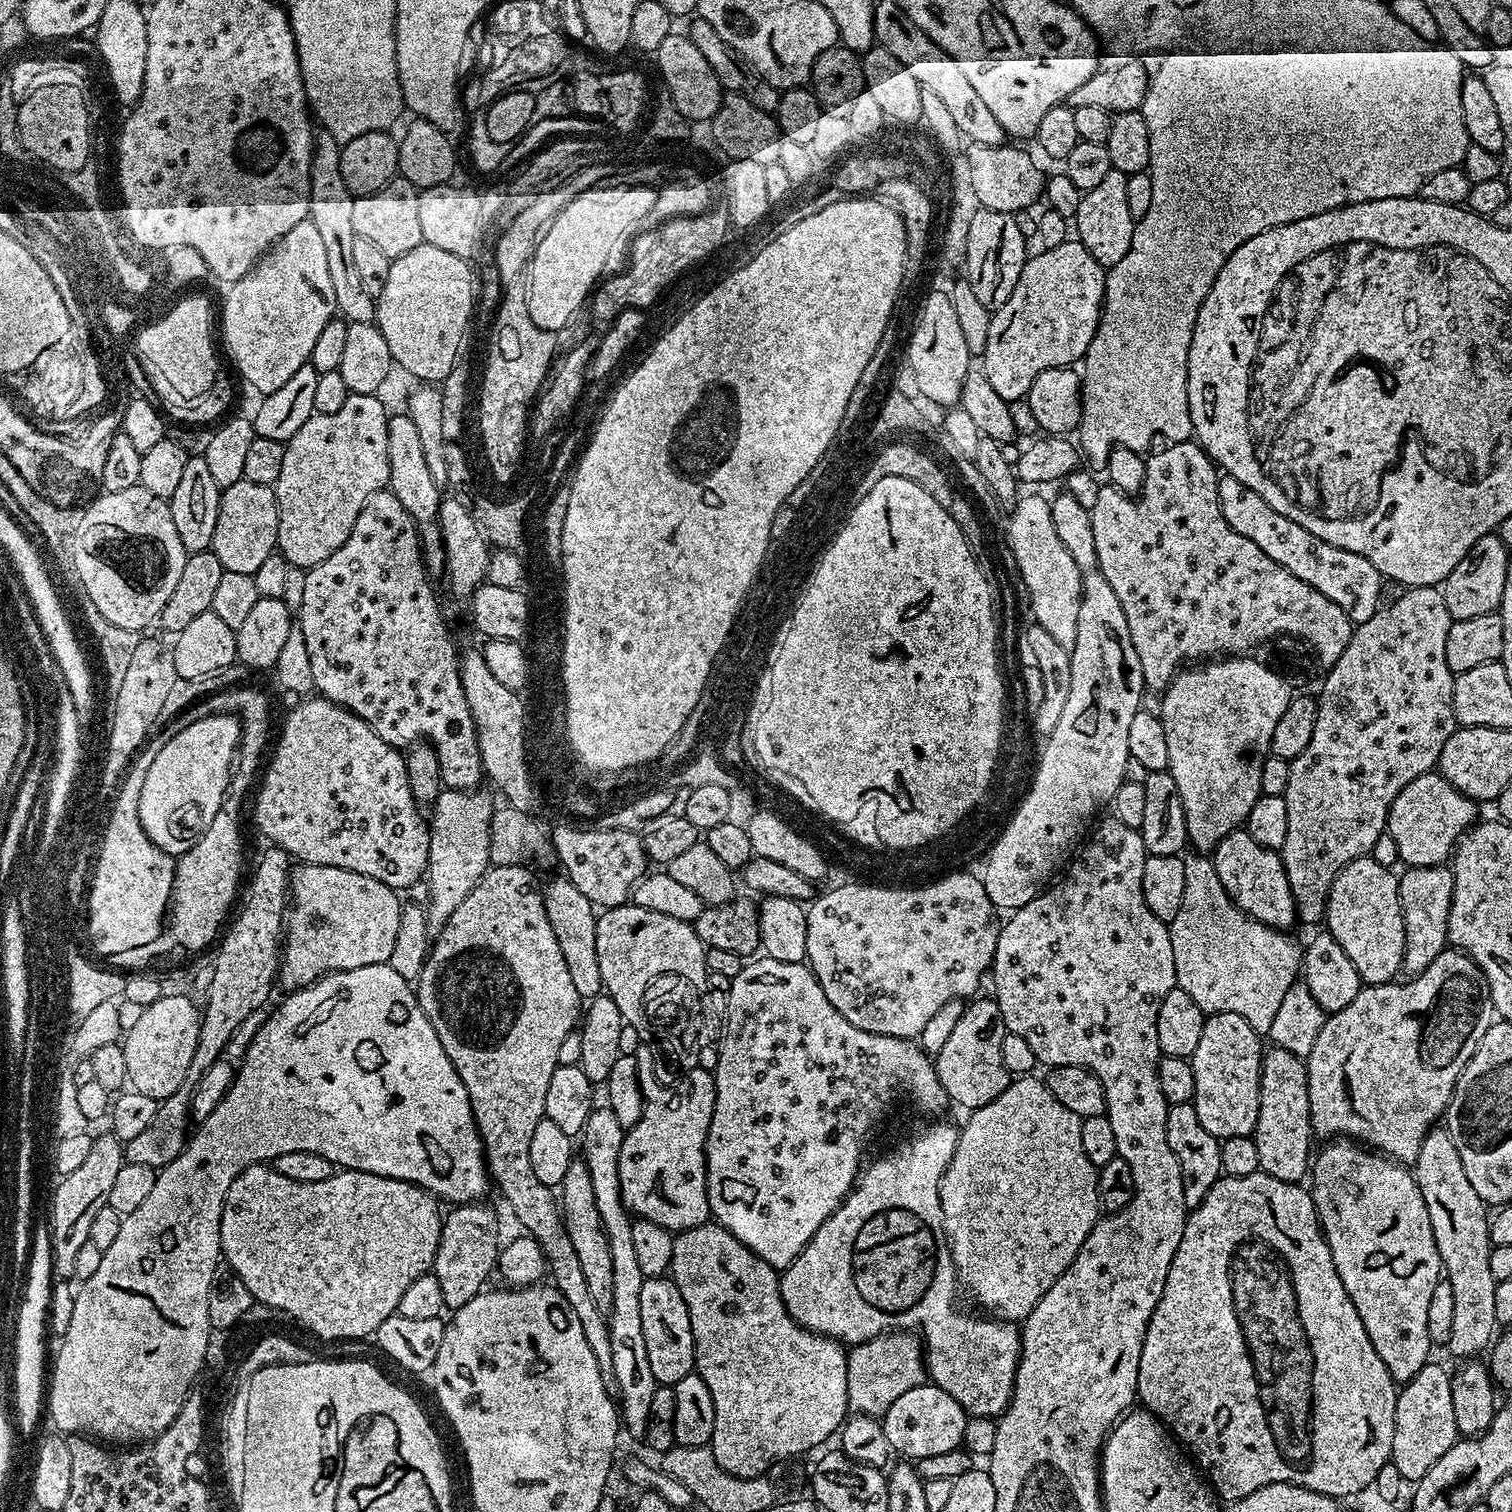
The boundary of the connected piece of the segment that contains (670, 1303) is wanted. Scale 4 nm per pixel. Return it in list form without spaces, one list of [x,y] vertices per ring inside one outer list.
[[[667,1275],[650,1276],[642,1286],[642,1334],[646,1337],[646,1359],[650,1361],[657,1385],[674,1386],[682,1378],[693,1375],[696,1366],[694,1334],[690,1330],[690,1314],[680,1288]]]

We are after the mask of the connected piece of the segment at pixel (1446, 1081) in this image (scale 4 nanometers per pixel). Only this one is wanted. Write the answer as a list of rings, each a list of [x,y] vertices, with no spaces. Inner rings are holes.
[[[1451,946],[1444,948],[1442,954],[1438,954],[1438,958],[1434,958],[1434,962],[1430,962],[1430,966],[1426,966],[1426,970],[1422,970],[1417,976],[1405,979],[1405,981],[1405,984],[1389,982],[1361,987],[1358,998],[1354,998],[1354,1002],[1350,1002],[1350,1006],[1331,1013],[1325,1019],[1324,1025],[1318,1031],[1318,1038],[1314,1041],[1313,1049],[1306,1057],[1306,1063],[1308,1066],[1308,1101],[1312,1115],[1312,1131],[1317,1137],[1358,1138],[1361,1145],[1405,1166],[1412,1166],[1415,1165],[1418,1158],[1418,1150],[1422,1150],[1422,1142],[1428,1137],[1428,1133],[1433,1131],[1435,1124],[1432,1123],[1439,1116],[1441,1119],[1447,1113],[1448,1103],[1452,1100],[1456,1083],[1466,1062],[1470,1062],[1478,1042],[1482,1042],[1482,1034],[1486,1034],[1486,1030],[1494,1022],[1494,1009],[1490,998],[1490,986],[1486,982],[1486,974],[1482,974],[1480,967],[1458,948]]]

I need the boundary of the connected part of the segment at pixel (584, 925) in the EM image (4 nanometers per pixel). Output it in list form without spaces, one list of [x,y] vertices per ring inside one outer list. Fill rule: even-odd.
[[[559,878],[549,888],[543,889],[544,905],[550,918],[550,926],[554,930],[554,938],[558,938],[558,946],[562,946],[562,958],[566,958],[566,970],[570,970],[570,979],[574,981],[574,990],[582,998],[593,998],[601,995],[602,970],[598,970],[598,934],[596,933],[597,909],[566,878]]]

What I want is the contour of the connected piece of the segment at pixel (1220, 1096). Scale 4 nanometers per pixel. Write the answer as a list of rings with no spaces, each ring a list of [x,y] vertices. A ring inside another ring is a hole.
[[[1214,1013],[1209,1015],[1202,1026],[1202,1038],[1190,1057],[1194,1070],[1194,1098],[1198,1122],[1210,1130],[1216,1139],[1223,1141],[1235,1136],[1252,1136],[1258,1122],[1260,1105],[1260,1067],[1264,1061],[1265,1045],[1260,1045],[1262,1036],[1250,1026],[1250,1022],[1238,1013]]]

